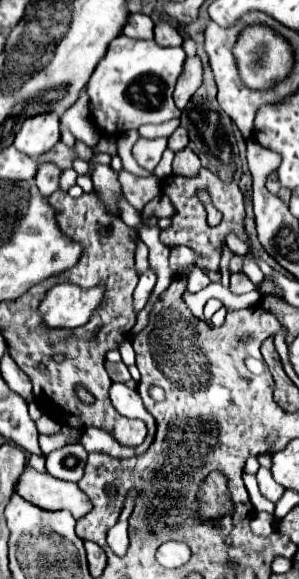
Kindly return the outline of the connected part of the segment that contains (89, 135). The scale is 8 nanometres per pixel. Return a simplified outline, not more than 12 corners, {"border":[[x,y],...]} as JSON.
{"border":[[86,92],[60,116],[76,140],[94,148],[100,134],[88,120]]}

